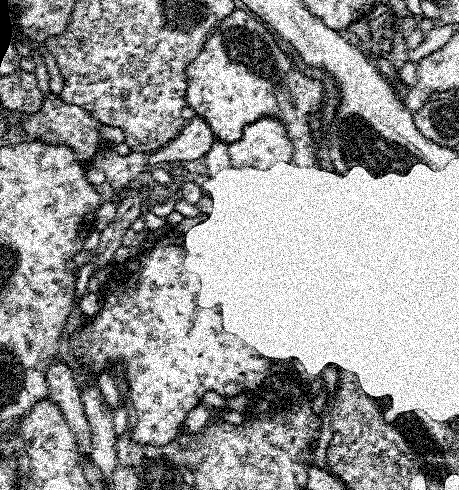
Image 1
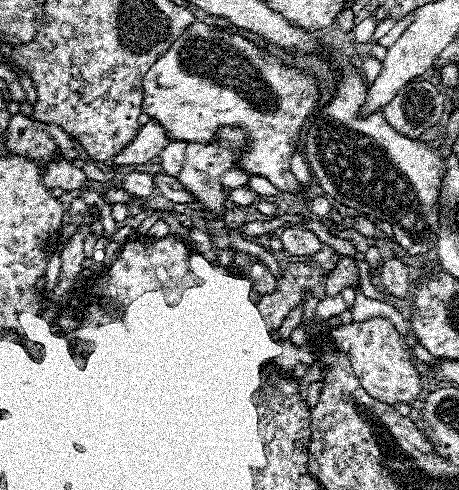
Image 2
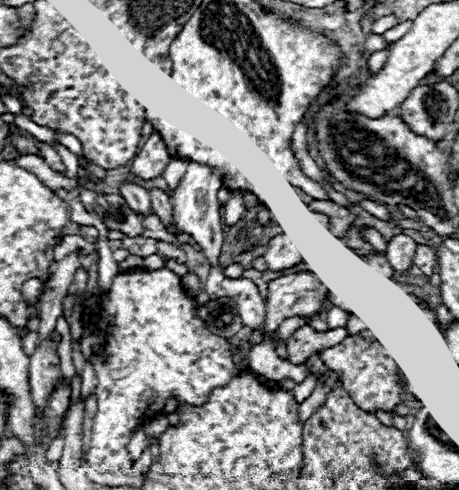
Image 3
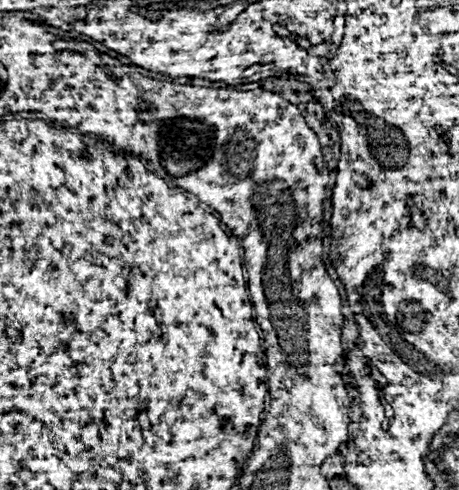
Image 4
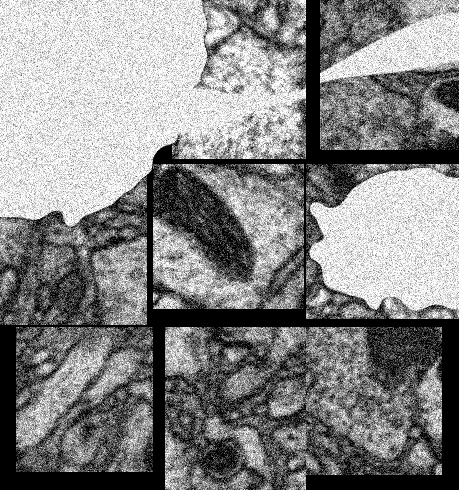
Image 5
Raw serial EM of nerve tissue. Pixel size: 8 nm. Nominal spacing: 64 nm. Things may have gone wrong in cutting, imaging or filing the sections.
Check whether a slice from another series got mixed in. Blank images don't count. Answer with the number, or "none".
4

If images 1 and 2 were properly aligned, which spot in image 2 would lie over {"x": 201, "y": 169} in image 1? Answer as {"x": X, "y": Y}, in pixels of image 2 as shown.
{"x": 156, "y": 166}

